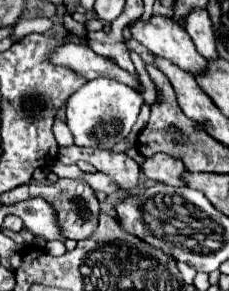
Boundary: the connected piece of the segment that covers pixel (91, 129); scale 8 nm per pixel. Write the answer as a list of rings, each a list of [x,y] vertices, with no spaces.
[[[104,78],[86,82],[66,100],[66,124],[74,136],[74,144],[82,148],[112,148],[130,134],[142,102],[142,96],[122,82]]]

